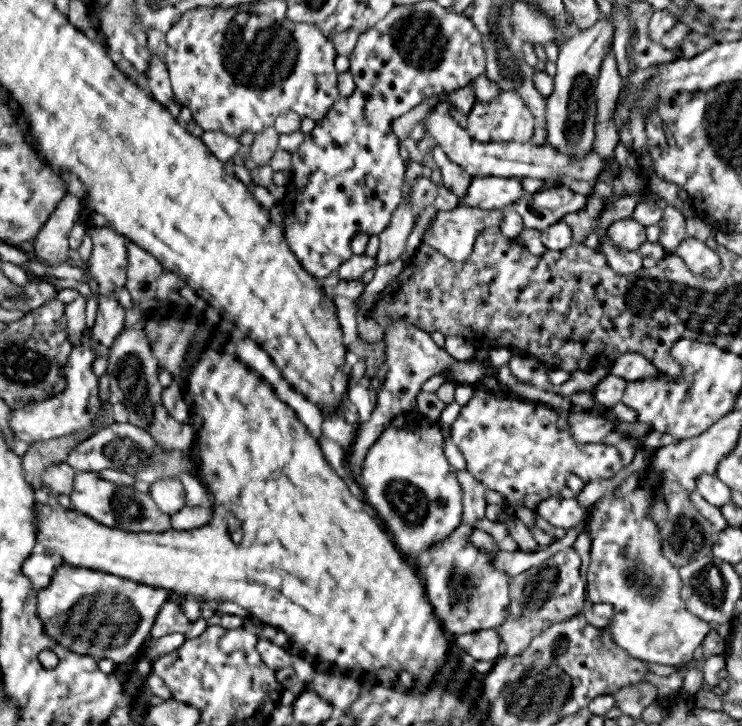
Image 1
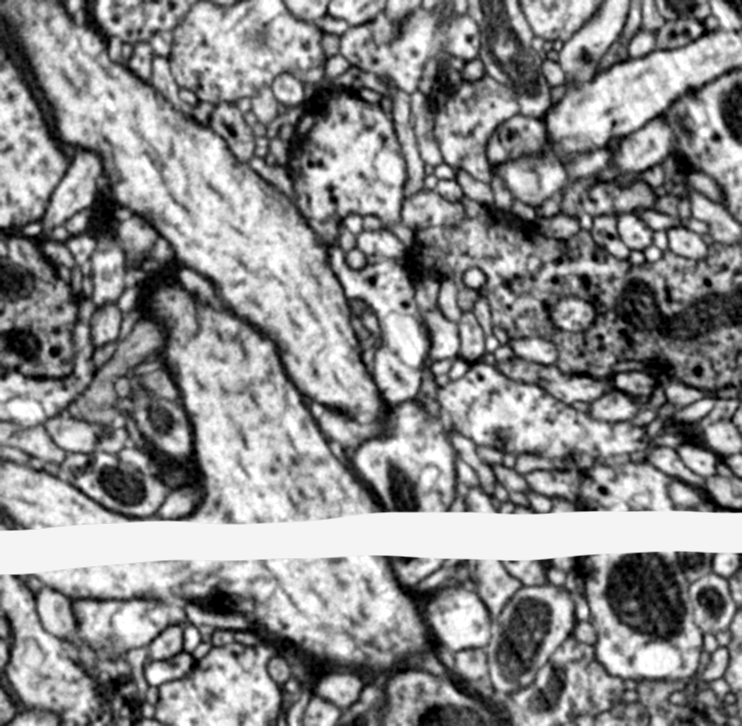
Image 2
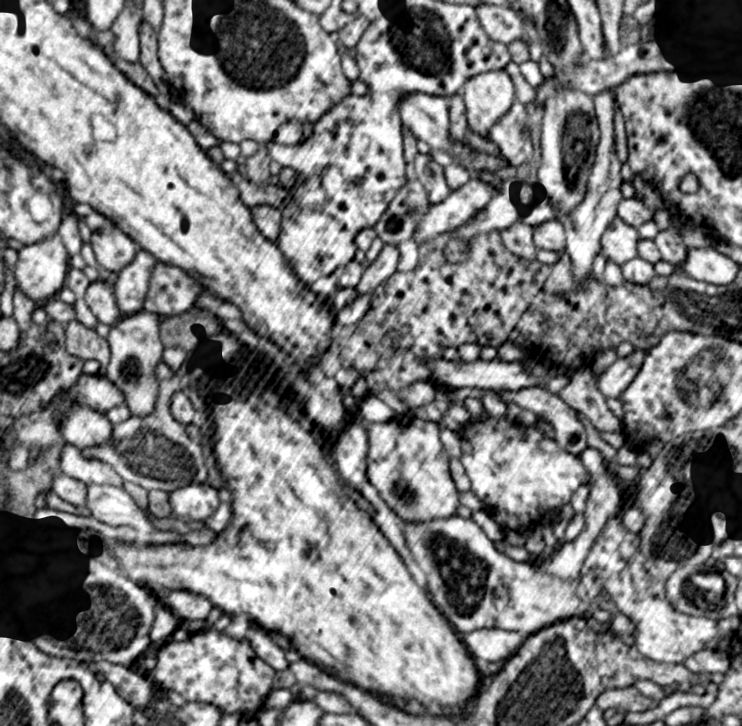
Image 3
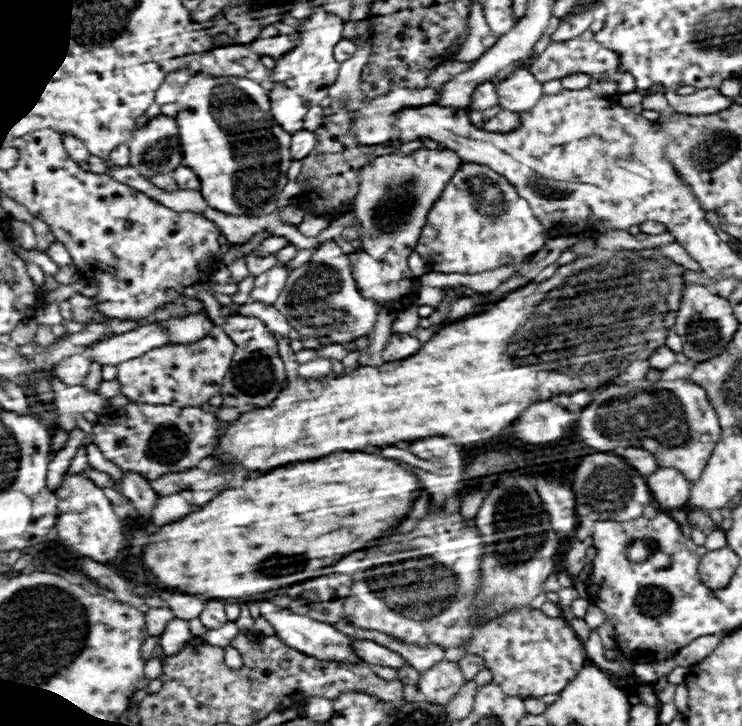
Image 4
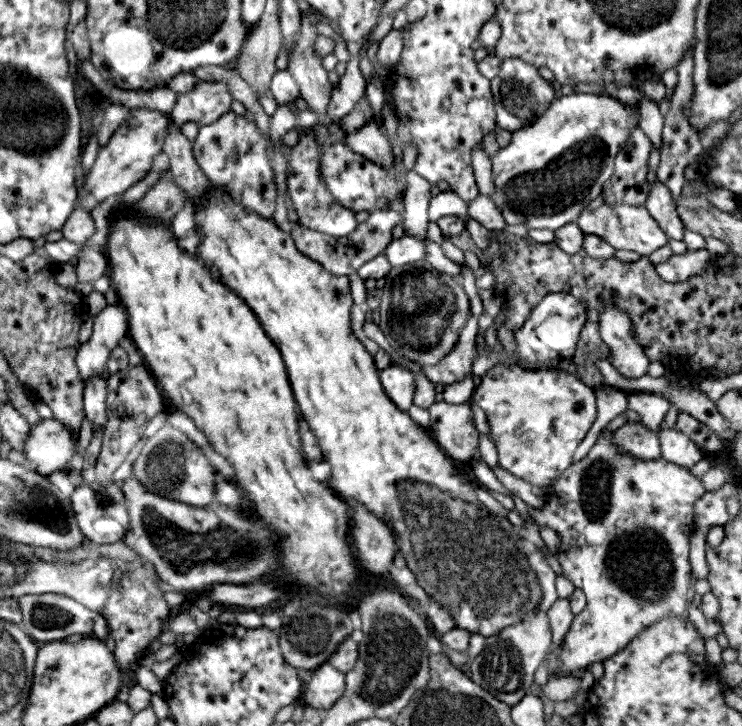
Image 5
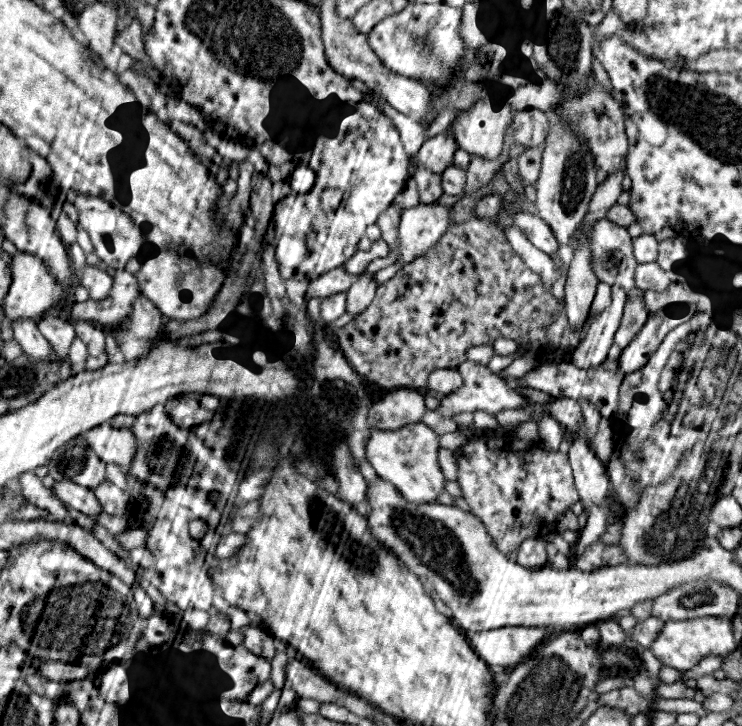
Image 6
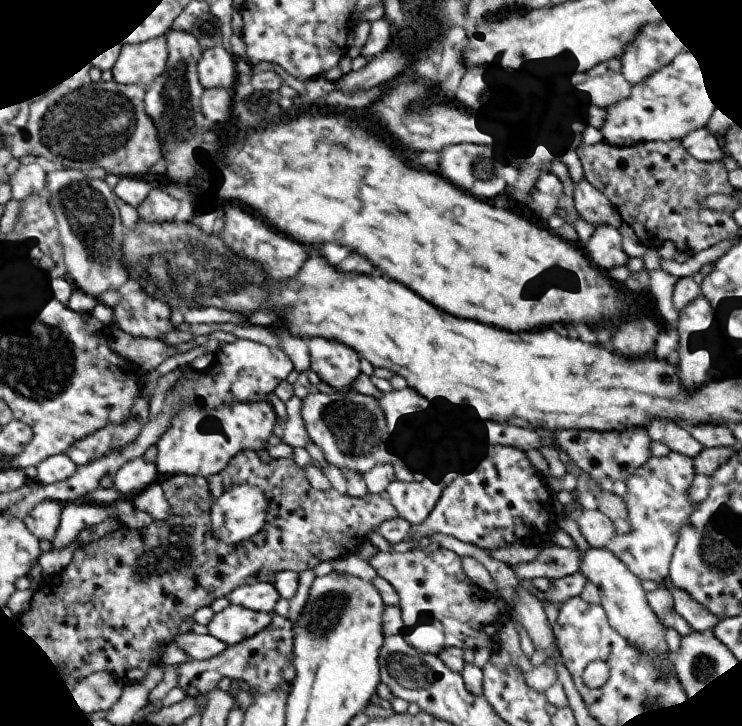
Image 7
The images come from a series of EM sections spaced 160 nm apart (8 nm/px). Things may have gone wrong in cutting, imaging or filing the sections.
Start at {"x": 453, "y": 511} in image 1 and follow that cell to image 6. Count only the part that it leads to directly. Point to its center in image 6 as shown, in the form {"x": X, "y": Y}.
{"x": 406, "y": 458}

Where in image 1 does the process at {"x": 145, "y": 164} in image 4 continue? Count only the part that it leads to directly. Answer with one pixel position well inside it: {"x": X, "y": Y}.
{"x": 504, "y": 65}

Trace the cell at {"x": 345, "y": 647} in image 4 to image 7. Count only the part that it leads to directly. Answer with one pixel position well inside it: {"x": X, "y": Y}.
{"x": 605, "y": 249}

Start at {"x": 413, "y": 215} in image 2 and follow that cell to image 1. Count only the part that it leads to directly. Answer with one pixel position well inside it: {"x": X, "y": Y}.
{"x": 453, "y": 232}

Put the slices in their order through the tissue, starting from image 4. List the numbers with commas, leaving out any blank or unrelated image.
4, 5, 7, 2, 1, 3, 6

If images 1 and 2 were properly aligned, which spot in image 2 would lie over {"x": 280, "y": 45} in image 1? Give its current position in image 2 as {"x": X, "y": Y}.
{"x": 279, "y": 23}

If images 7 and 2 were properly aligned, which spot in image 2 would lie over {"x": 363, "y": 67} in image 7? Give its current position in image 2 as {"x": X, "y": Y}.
{"x": 203, "y": 624}

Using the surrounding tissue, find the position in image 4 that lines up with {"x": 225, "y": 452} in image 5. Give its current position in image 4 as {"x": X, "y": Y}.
{"x": 418, "y": 527}

